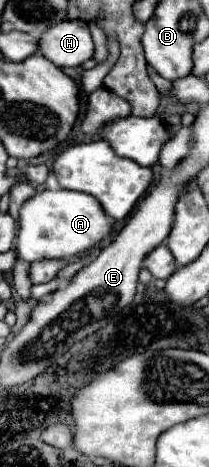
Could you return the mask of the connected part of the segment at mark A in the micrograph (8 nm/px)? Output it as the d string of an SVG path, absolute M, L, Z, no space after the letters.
M40 190L20 206L16 250L18 260L38 262L48 258L70 260L98 246L112 230L110 218L102 212L100 202L84 192Z

